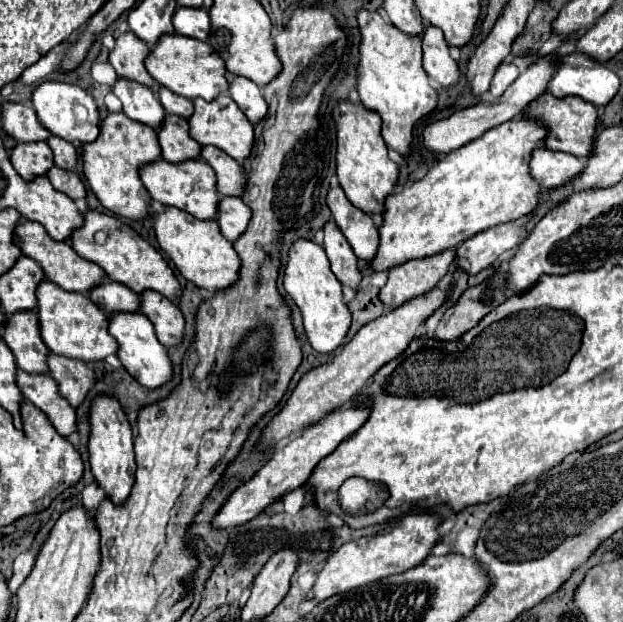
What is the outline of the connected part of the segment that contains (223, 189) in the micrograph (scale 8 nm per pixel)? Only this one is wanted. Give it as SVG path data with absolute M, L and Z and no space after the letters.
M203 147L203 161L207 161L217 173L219 195L243 197L243 187L247 187L247 177L243 175L243 165L235 159L223 155L217 147Z

